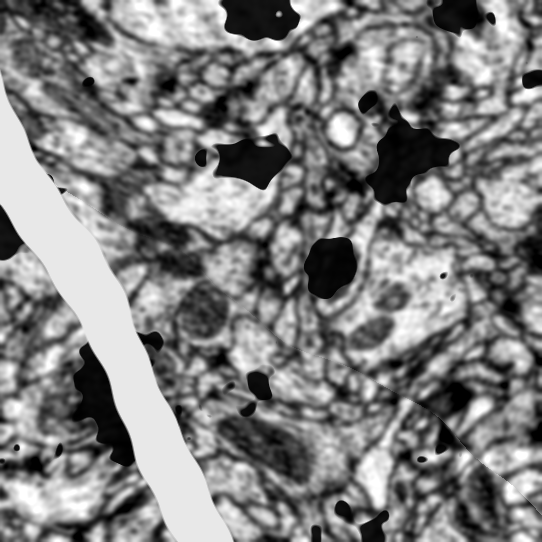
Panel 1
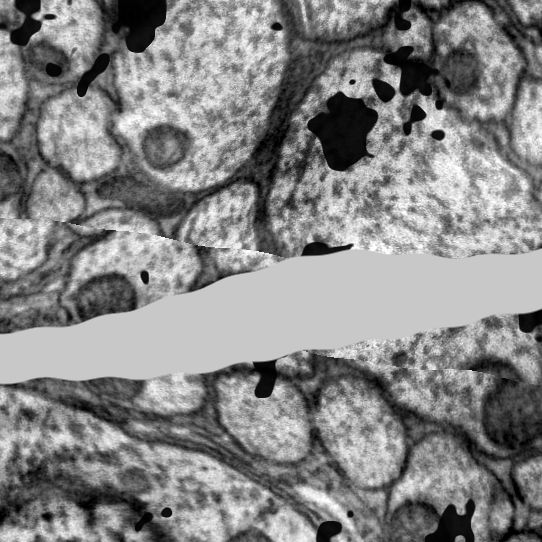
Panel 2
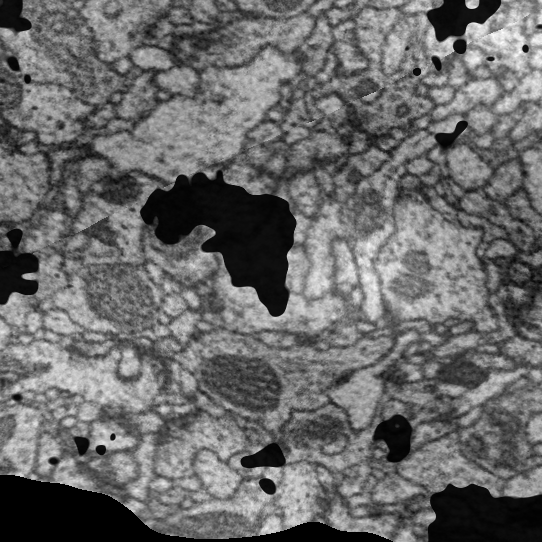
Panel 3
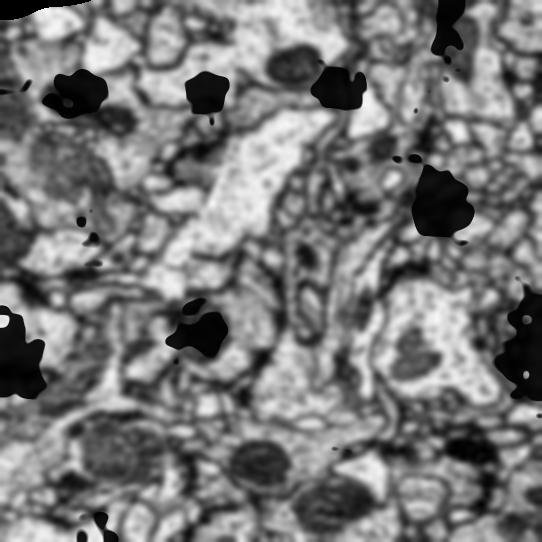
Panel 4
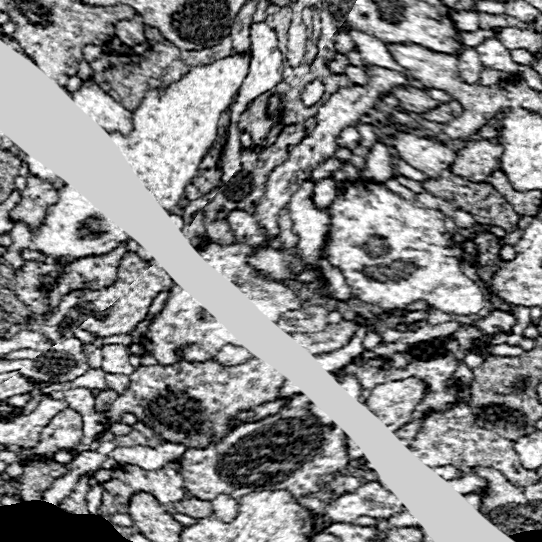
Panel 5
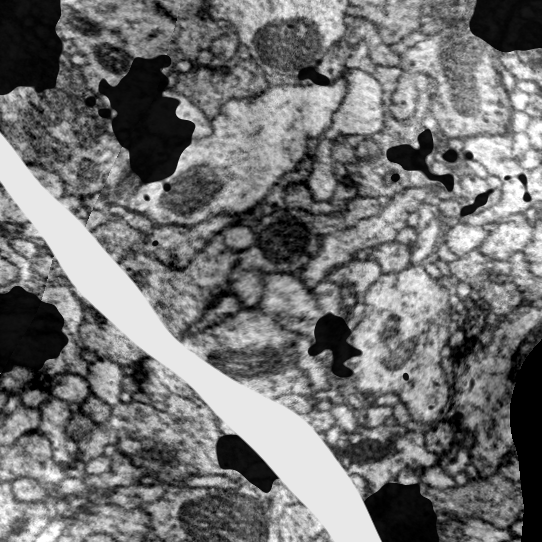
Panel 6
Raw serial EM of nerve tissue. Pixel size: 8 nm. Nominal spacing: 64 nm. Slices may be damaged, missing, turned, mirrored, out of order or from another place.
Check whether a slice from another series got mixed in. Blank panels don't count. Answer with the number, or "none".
2

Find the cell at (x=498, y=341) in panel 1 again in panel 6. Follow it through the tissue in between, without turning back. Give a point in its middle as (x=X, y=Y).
(x=442, y=439)

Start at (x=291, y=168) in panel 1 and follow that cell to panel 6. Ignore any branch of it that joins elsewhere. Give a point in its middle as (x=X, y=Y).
(x=299, y=198)

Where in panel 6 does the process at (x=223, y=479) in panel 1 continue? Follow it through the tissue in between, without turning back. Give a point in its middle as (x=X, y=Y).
(x=130, y=526)

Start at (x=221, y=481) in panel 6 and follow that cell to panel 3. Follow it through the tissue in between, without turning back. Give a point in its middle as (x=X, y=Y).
(x=359, y=393)

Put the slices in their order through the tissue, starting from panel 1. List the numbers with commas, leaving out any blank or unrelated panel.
1, 3, 4, 5, 6

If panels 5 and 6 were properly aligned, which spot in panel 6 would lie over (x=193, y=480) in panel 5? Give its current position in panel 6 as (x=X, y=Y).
(x=163, y=520)

